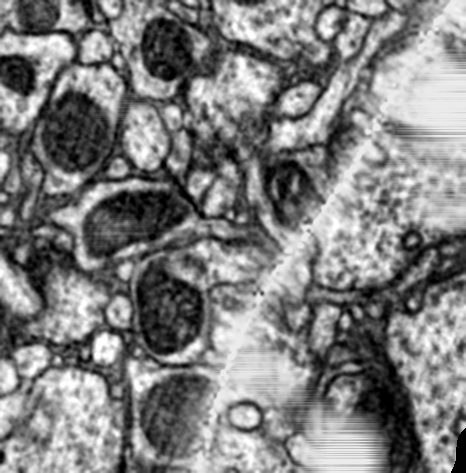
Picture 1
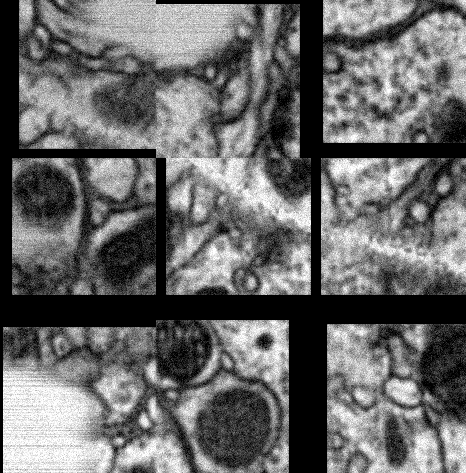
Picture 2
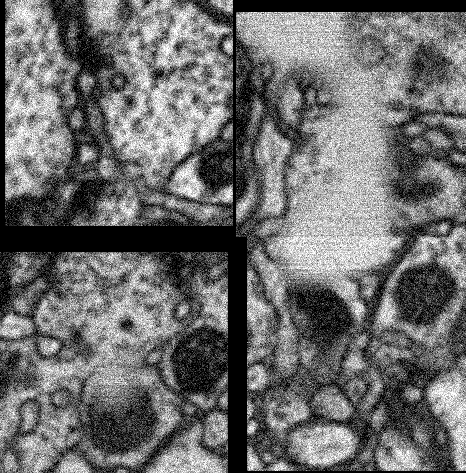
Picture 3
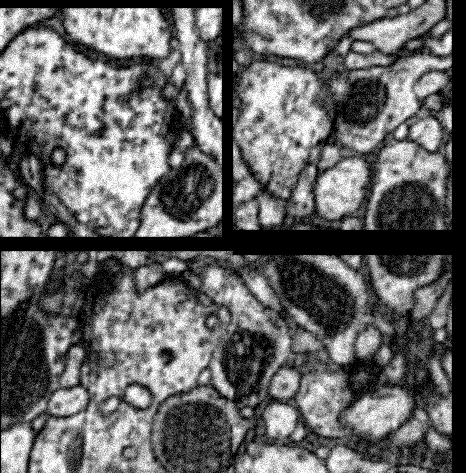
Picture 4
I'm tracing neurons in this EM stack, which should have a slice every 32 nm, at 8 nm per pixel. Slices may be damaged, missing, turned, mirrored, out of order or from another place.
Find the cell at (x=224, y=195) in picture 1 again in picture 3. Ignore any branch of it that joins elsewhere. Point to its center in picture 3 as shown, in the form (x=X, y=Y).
(x=274, y=241)

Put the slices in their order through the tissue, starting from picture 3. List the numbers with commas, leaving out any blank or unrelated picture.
3, 2, 4, 1

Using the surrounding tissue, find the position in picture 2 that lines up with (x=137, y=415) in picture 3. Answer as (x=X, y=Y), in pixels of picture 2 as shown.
(x=218, y=421)

